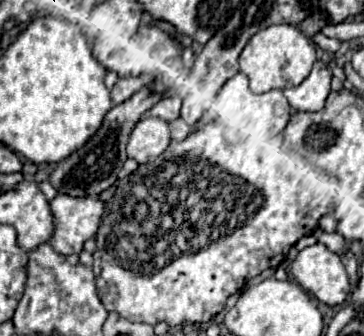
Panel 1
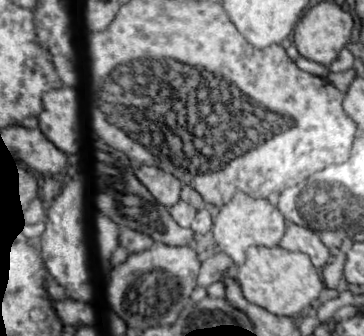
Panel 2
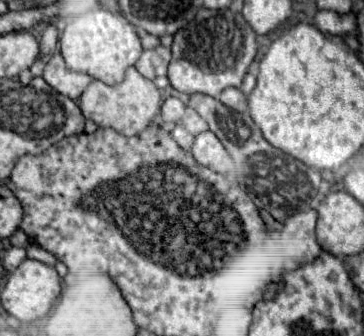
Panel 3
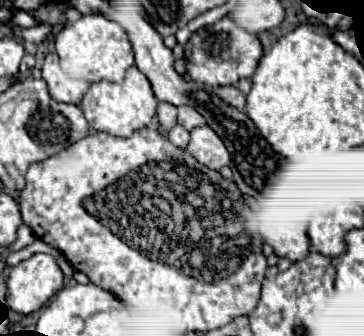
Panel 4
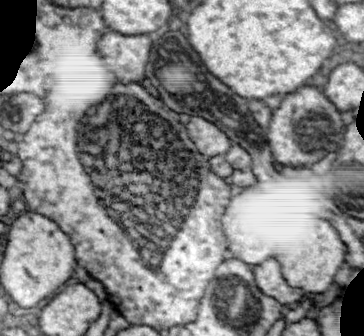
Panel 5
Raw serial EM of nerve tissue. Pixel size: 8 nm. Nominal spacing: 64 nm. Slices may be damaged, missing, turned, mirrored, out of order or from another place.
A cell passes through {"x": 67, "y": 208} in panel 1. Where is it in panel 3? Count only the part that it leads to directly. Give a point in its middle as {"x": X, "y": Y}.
{"x": 299, "y": 243}

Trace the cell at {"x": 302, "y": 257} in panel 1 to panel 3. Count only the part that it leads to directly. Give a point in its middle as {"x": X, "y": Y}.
{"x": 31, "y": 293}

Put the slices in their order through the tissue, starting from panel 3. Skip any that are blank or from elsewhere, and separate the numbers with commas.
3, 2, 5, 4, 1

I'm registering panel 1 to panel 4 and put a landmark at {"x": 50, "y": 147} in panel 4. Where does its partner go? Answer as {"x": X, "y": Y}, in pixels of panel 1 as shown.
{"x": 320, "y": 154}

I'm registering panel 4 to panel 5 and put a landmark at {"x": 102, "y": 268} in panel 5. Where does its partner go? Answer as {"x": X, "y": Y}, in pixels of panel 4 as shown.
{"x": 77, "y": 253}

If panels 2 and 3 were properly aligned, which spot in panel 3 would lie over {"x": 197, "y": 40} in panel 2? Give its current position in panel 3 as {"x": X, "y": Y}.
{"x": 159, "y": 292}

